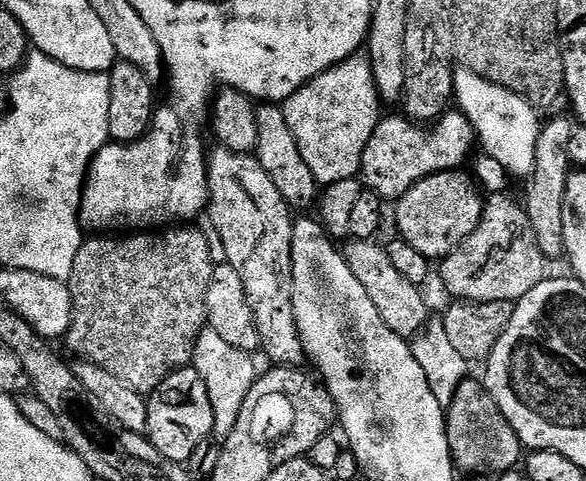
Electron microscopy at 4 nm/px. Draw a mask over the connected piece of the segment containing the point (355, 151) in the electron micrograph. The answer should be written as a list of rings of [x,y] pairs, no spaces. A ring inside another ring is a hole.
[[[364,53],[343,60],[315,76],[283,103],[287,128],[295,138],[299,156],[322,187],[356,179],[361,172],[367,140],[383,117],[383,103],[373,79],[372,64]]]

